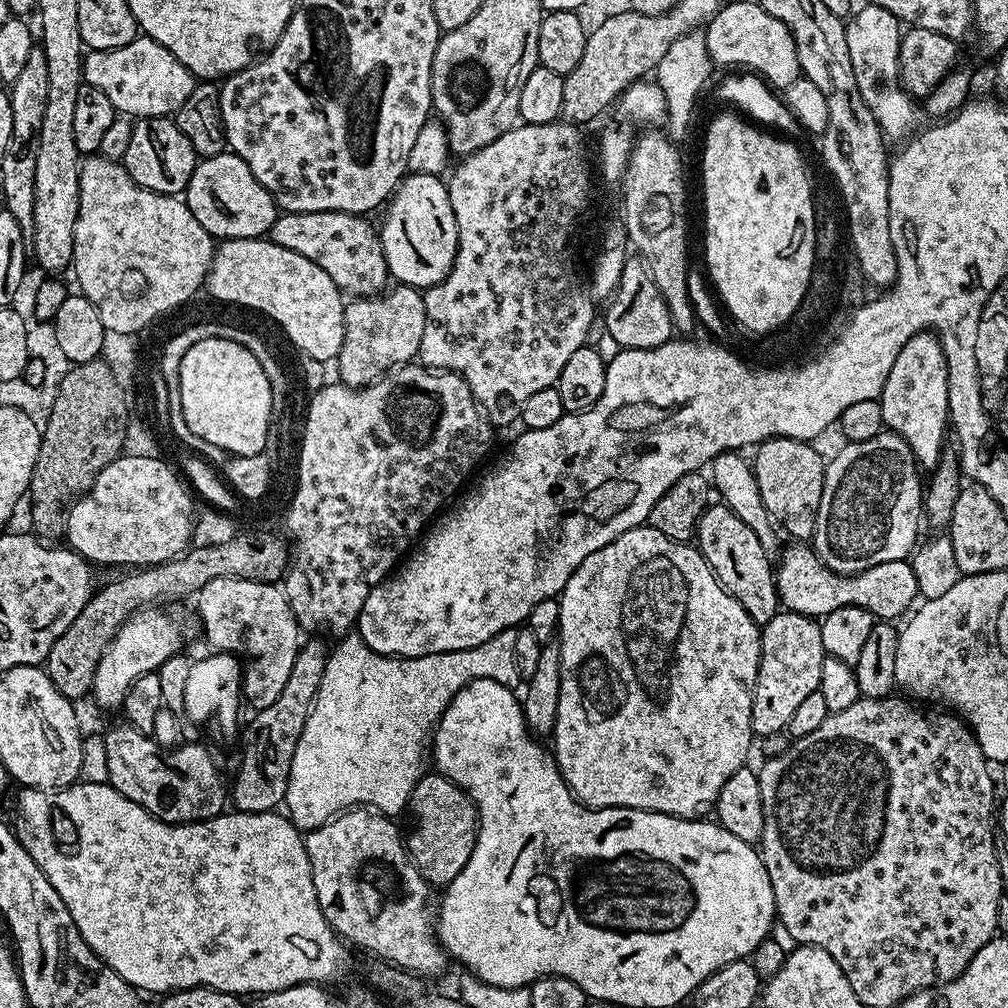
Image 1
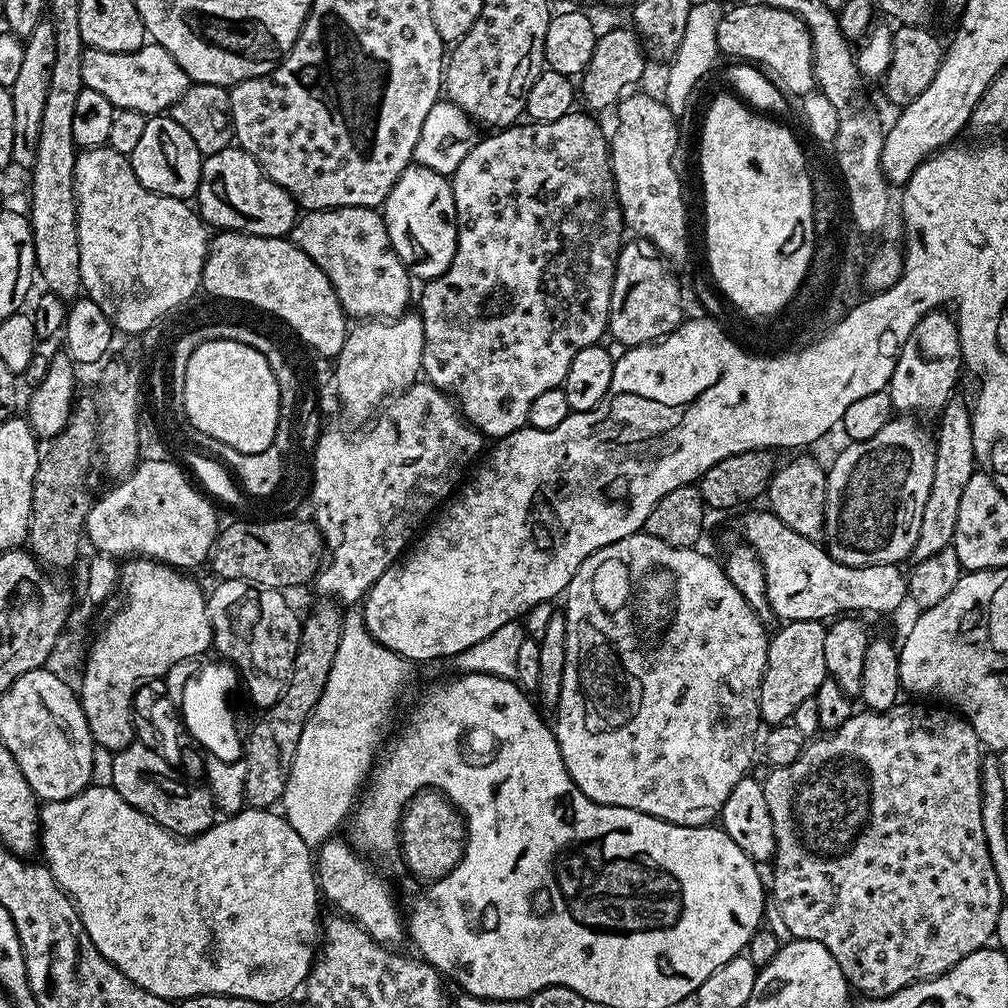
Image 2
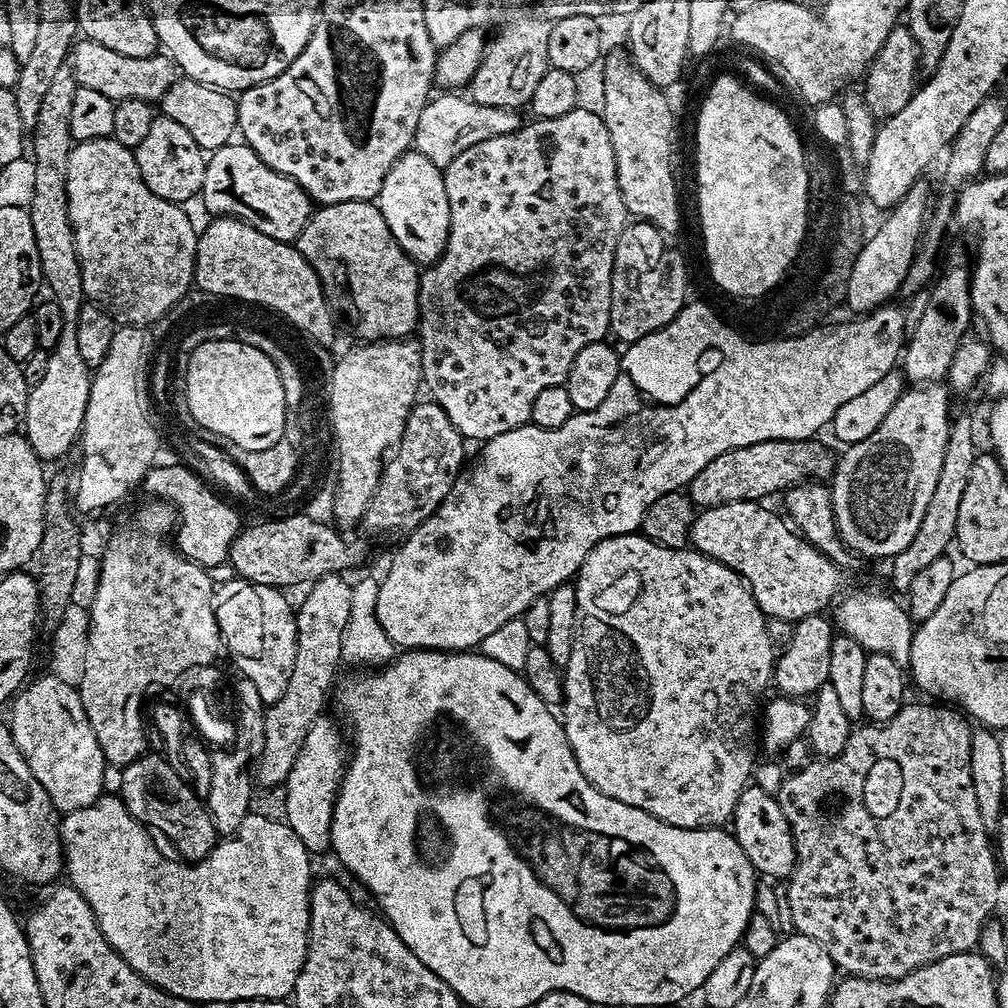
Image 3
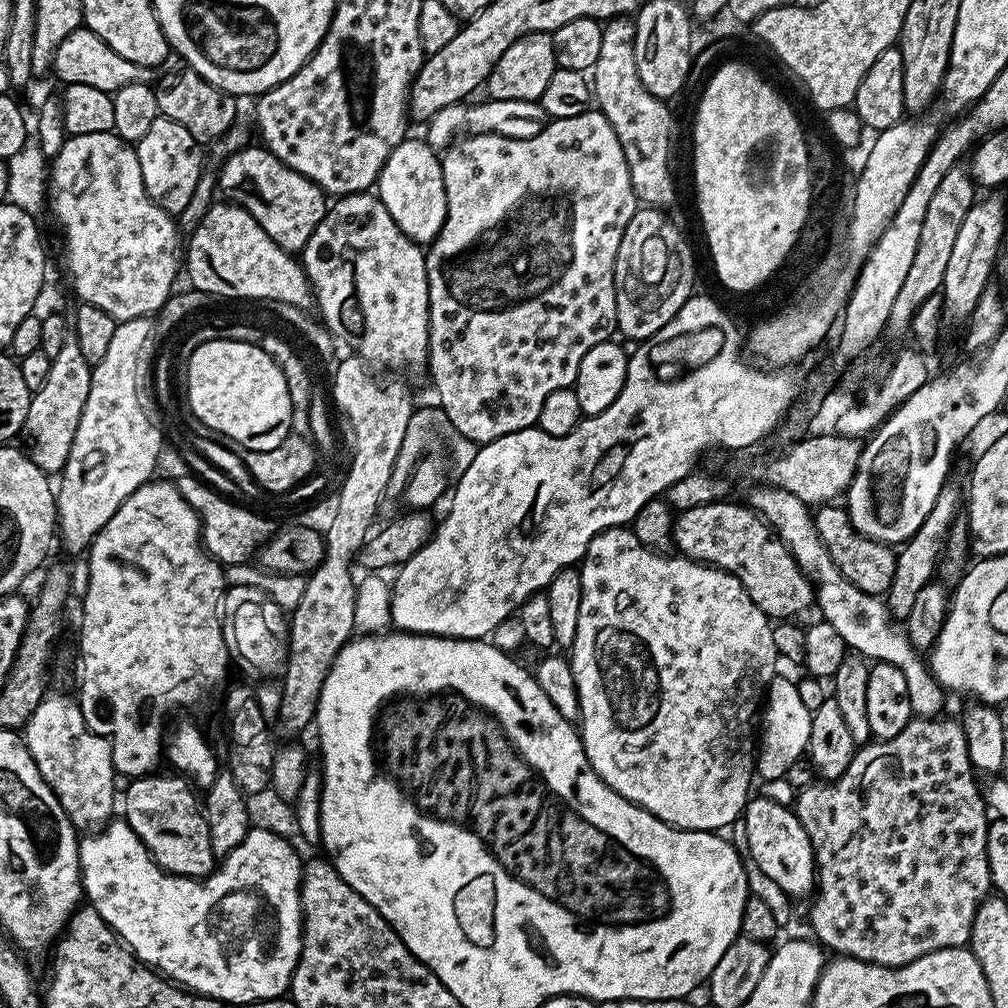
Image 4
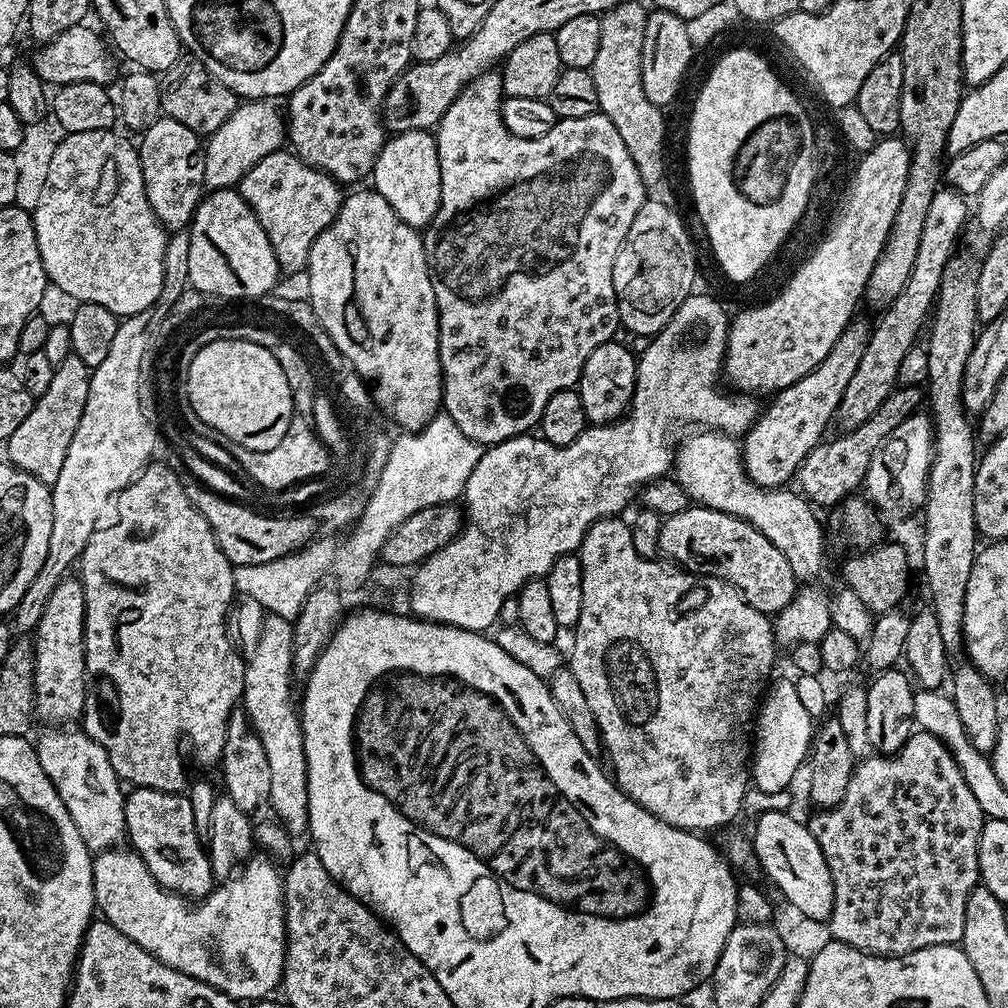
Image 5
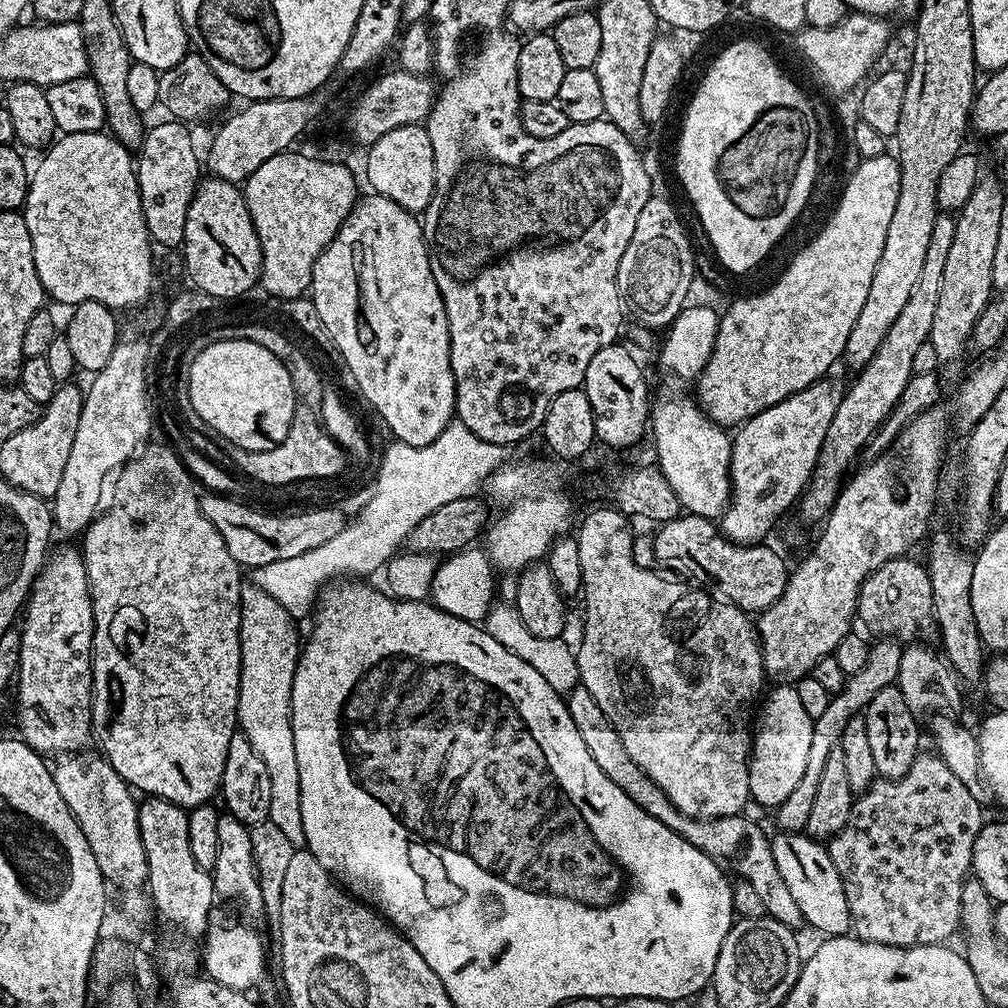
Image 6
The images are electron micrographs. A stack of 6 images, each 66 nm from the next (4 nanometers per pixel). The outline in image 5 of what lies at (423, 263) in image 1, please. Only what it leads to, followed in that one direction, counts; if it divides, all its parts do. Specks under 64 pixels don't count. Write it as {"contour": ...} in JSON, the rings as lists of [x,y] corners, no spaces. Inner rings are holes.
{"contour":[[[406,130],[389,135],[374,162],[370,180],[373,180],[374,190],[390,202],[394,214],[398,214],[402,222],[417,230],[427,229],[442,198],[442,174],[435,135],[428,130]]]}

